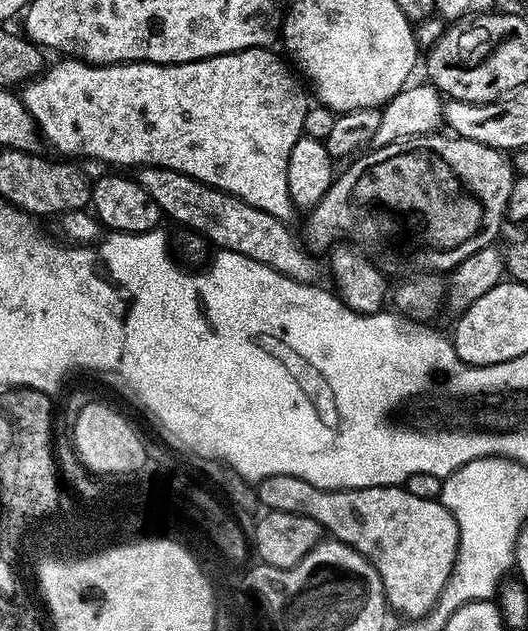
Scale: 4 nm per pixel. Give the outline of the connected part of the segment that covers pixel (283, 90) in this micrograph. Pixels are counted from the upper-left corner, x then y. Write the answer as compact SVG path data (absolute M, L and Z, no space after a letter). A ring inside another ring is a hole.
M269 48L240 50L234 54L204 58L198 62L175 62L171 66L165 66L161 62L94 64L74 57L75 59L69 58L66 62L57 62L54 66L52 63L40 76L24 83L19 97L27 112L37 122L40 137L44 141L45 138L49 141L51 149L61 153L58 155L82 154L83 157L94 158L97 162L110 162L113 165L110 167L113 168L125 168L121 166L133 166L132 168L166 166L192 178L198 178L201 182L214 186L216 190L225 190L228 194L234 194L235 197L242 198L247 204L251 204L255 208L275 216L279 221L289 224L292 223L293 214L295 215L295 207L287 188L287 164L291 160L291 148L295 148L295 144L305 134L305 117L311 102L310 99L305 99L306 87L299 81L298 75L288 65L285 67L272 54L273 52Z

